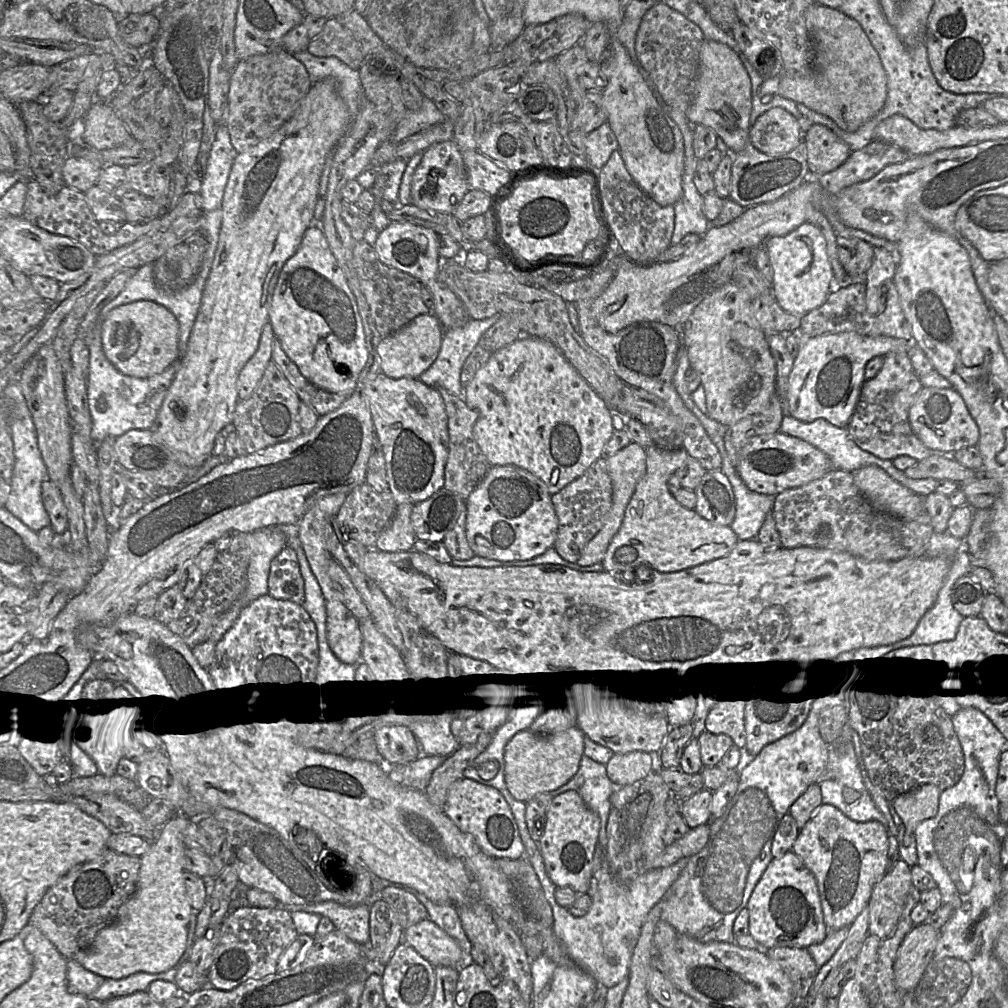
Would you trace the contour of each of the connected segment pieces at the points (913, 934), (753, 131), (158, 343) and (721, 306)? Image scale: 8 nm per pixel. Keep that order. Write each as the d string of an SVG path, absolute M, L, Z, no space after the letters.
M924 922L919 925L914 925L910 932L905 936L898 948L893 965L895 985L901 993L905 994L913 992L917 986L927 965L933 958L939 934L940 929Z
M772 108L759 116L750 127L750 143L758 151L779 156L794 150L801 141L798 120L782 108Z
M149 300L132 302L111 310L101 323L102 349L124 375L149 378L162 373L178 357L179 323L164 306Z
M730 281L701 301L682 325L682 344L691 368L698 373L706 396L706 415L729 427L741 419L764 412L775 392L775 362L767 337L753 317L751 298Z

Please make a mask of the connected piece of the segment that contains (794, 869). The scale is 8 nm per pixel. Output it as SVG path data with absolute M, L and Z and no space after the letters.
M792 850L771 860L756 884L746 909L749 914L748 933L758 943L759 949L806 948L821 943L829 932L816 880Z

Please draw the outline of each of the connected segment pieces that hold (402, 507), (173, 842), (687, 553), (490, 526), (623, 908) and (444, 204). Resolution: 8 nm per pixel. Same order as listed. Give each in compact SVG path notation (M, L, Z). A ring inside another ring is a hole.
M409 503L397 505L395 515L390 525L381 533L376 542L378 550L385 552L399 552L399 551L416 551L414 545L417 541L414 529L411 524L411 514L414 505Z
M178 812L160 828L157 837L150 843L150 849L140 857L138 882L134 894L121 905L114 920L96 934L92 945L75 954L74 959L85 969L106 979L122 979L136 972L163 973L177 964L186 949L192 912L184 880L184 831L189 820L193 819Z
M655 445L645 450L646 473L636 484L621 527L607 548L601 563L604 571L618 576L624 571L637 572L639 566L648 566L658 572L671 573L729 554L739 540L731 527L714 524L694 509L683 507L667 488L670 475L686 462L687 451L683 447L665 450Z
M490 466L484 479L466 500L466 538L476 556L499 561L524 561L552 548L558 530L552 495L547 485L515 466Z
M537 847L532 855L523 859L534 868L545 898L552 909L555 936L569 957L589 972L600 987L606 988L613 987L628 977L634 947L648 913L662 900L689 860L689 858L682 858L667 867L643 870L630 884L621 884L613 878L606 864L605 849L601 868L594 874L597 887L595 893L590 896L589 911L582 917L574 917L568 909L557 903L556 886L546 873L539 848Z
M453 139L436 143L423 152L412 183L412 205L419 208L453 214L470 189L461 151Z

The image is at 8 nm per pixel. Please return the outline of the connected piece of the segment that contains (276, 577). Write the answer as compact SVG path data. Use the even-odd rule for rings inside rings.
M285 546L271 562L268 595L276 600L291 601L301 606L304 603L304 579L296 552L289 546Z

